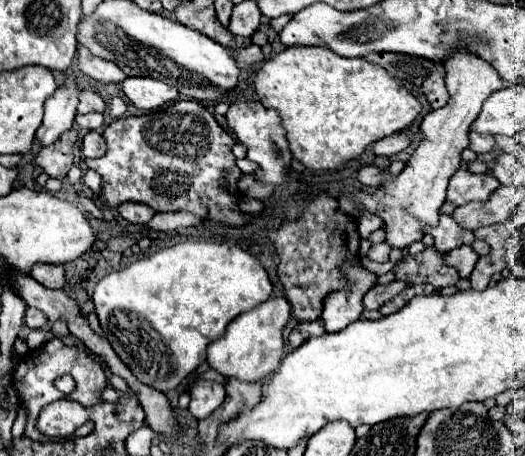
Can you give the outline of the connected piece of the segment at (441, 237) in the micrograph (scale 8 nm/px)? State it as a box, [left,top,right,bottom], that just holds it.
[425,214,475,254]

